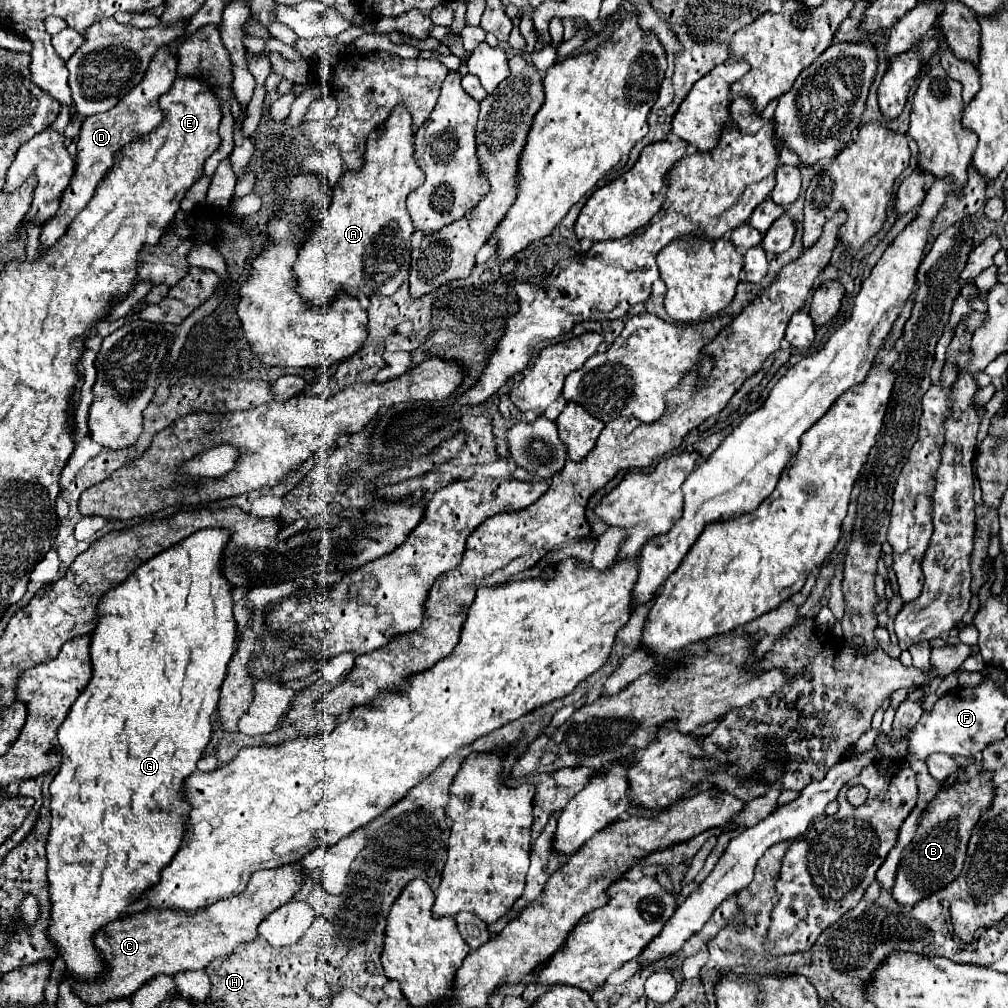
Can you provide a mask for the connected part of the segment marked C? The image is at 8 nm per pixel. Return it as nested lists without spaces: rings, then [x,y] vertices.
[[[299,863],[283,865],[251,875],[249,885],[239,895],[221,899],[209,907],[183,913],[173,909],[145,907],[143,911],[125,915],[95,935],[95,945],[107,961],[107,973],[99,981],[81,983],[71,981],[75,993],[87,1003],[121,999],[133,995],[155,975],[175,975],[179,971],[195,971],[209,967],[215,959],[227,957],[237,945],[259,937],[257,925],[283,903],[289,903],[303,887],[307,875]]]

